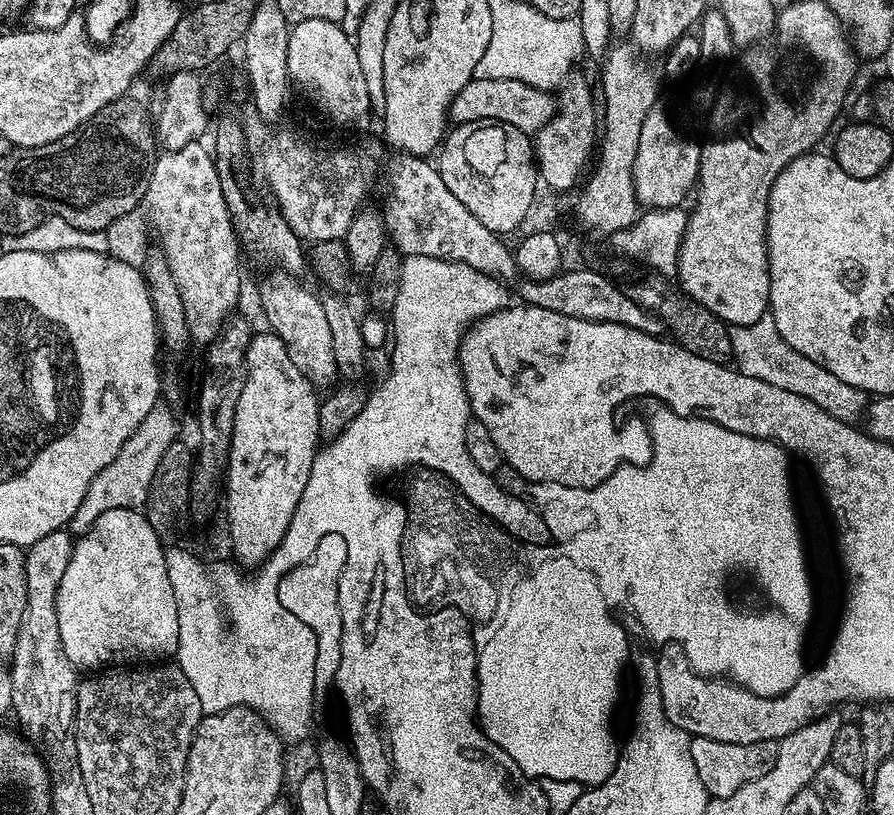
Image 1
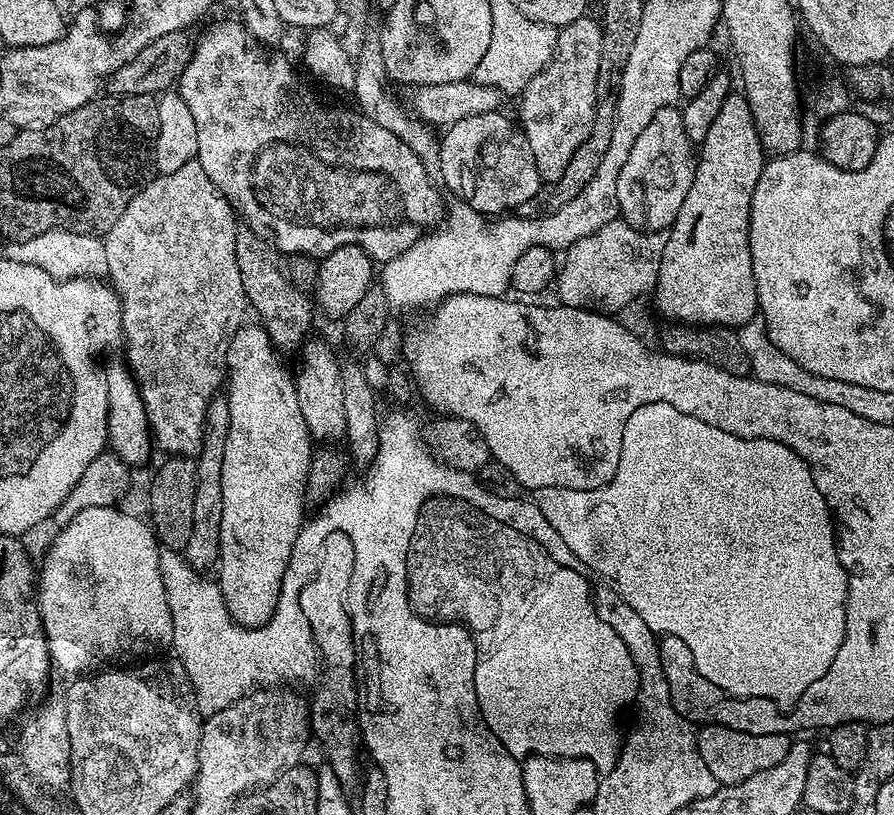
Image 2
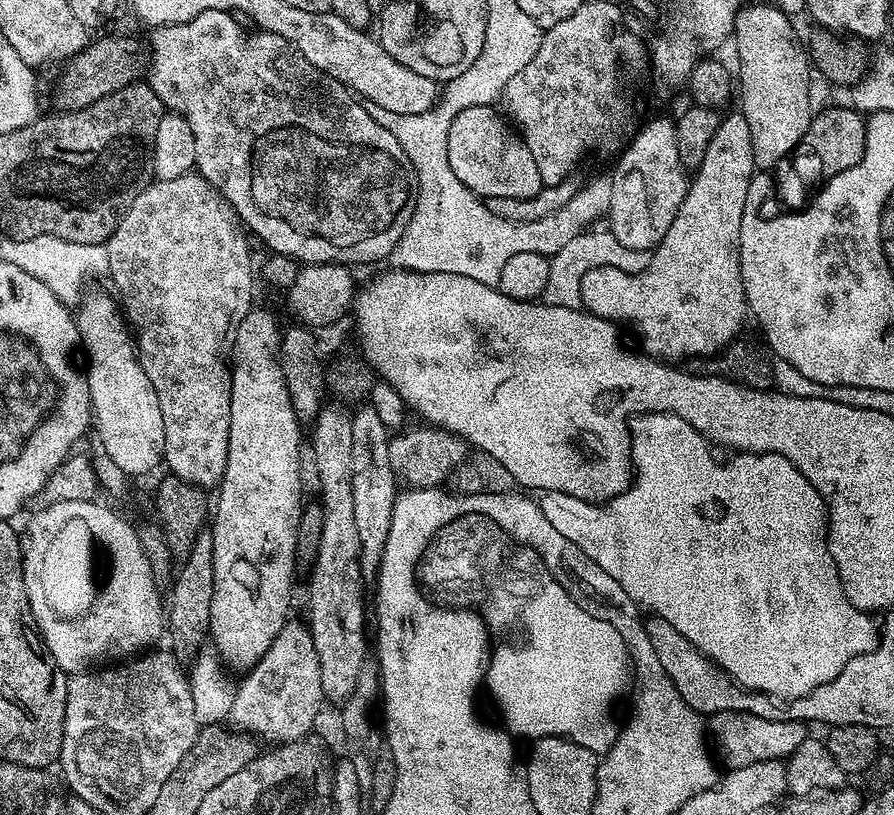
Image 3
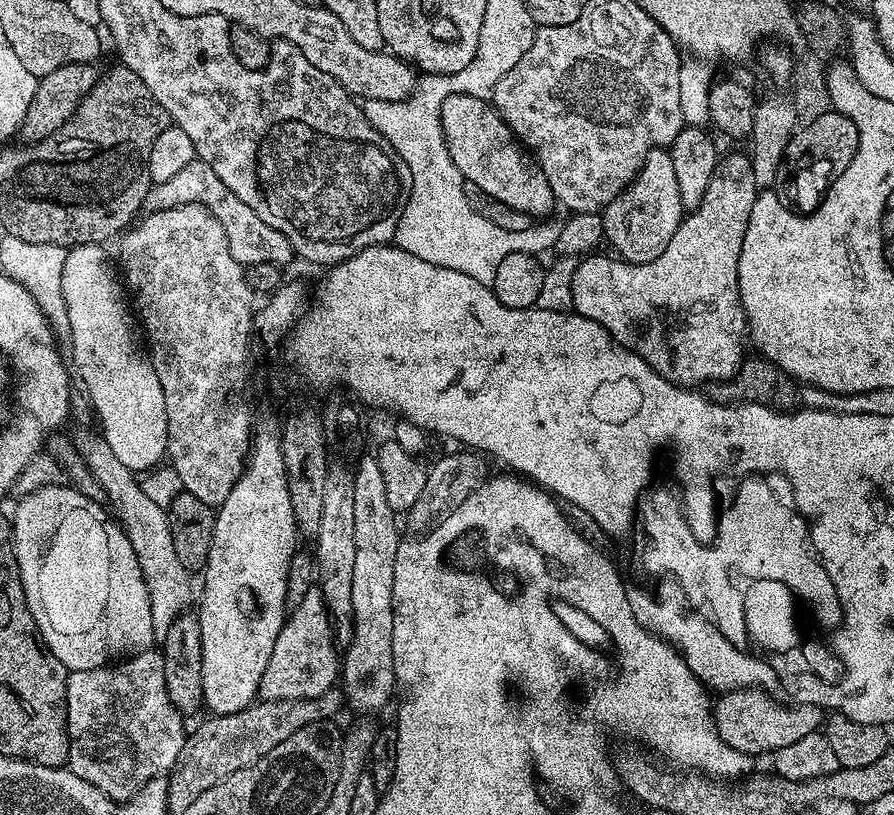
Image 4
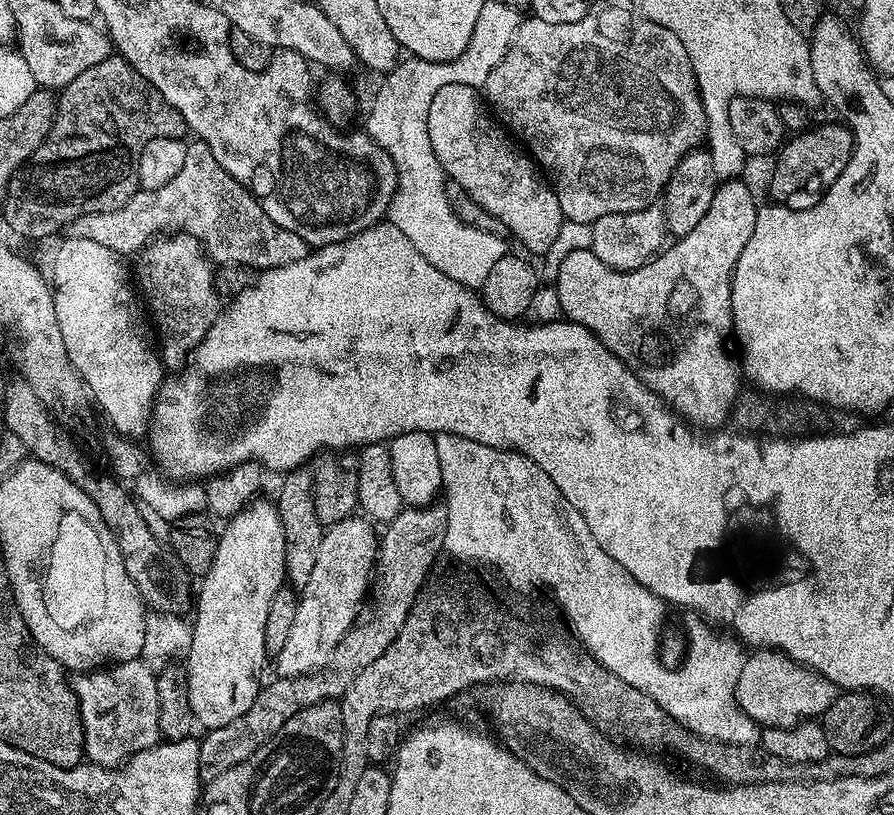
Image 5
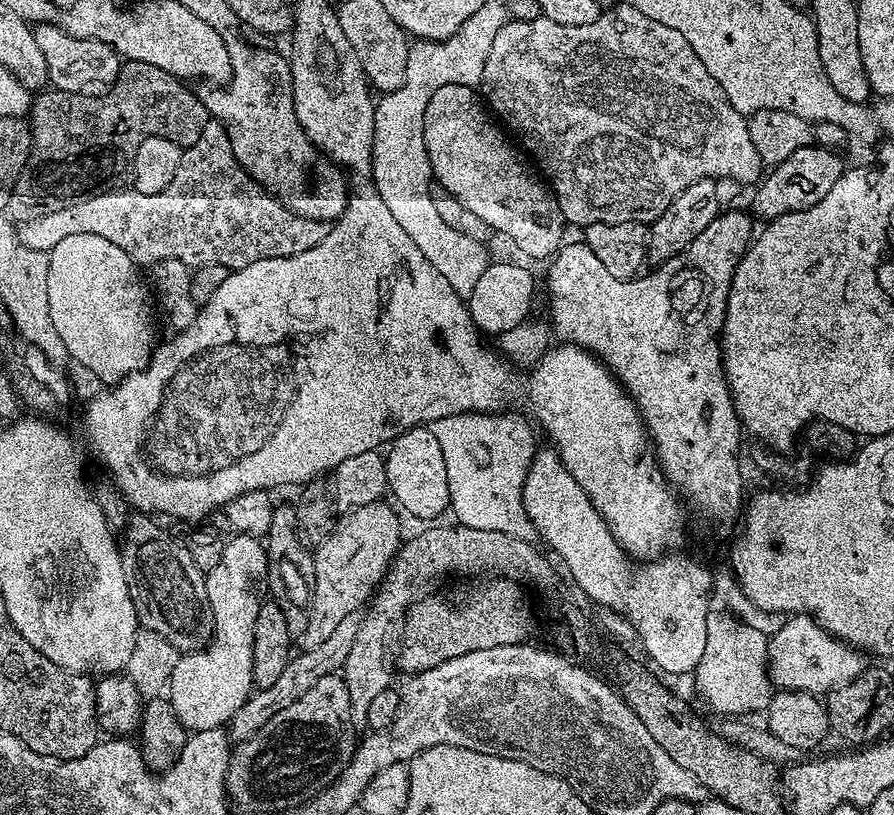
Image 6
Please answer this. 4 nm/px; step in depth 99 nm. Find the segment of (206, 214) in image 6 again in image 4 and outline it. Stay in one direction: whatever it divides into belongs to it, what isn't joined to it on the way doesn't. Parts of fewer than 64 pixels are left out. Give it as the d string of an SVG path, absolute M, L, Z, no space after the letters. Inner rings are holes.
M199 158L192 160L190 166L185 166L179 174L174 174L170 182L162 182L149 189L149 192L146 192L146 204L149 209L200 204L208 210L222 224L222 230L226 230L230 254L234 254L236 261L242 265L270 262L287 266L294 260L294 253L286 236L274 230L274 226L266 226L266 222L262 222L262 218L258 218L258 214L254 214L254 210L250 210L246 202L234 198L226 182L222 182L222 178L218 178L218 174L214 174L214 170L210 170L210 166Z

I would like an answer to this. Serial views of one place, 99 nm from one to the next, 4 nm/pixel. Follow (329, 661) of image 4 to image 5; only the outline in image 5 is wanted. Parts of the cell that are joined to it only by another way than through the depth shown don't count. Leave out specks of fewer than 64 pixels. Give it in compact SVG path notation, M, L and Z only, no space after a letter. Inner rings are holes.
M353 514L325 531L322 546L318 546L318 554L307 569L308 581L304 584L304 592L302 588L299 593L290 634L282 650L274 653L277 677L305 676L331 661L332 651L357 619L356 607L364 596L368 570L371 566L373 569L378 554L378 532L371 526L367 519Z

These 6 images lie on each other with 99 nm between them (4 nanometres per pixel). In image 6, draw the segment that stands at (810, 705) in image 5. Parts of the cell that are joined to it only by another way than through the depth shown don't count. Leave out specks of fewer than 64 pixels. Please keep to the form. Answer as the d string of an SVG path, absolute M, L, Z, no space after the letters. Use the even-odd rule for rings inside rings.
M792 614L781 623L776 633L768 636L768 678L777 689L789 692L827 694L858 678L866 670L865 653L839 641L808 614Z

